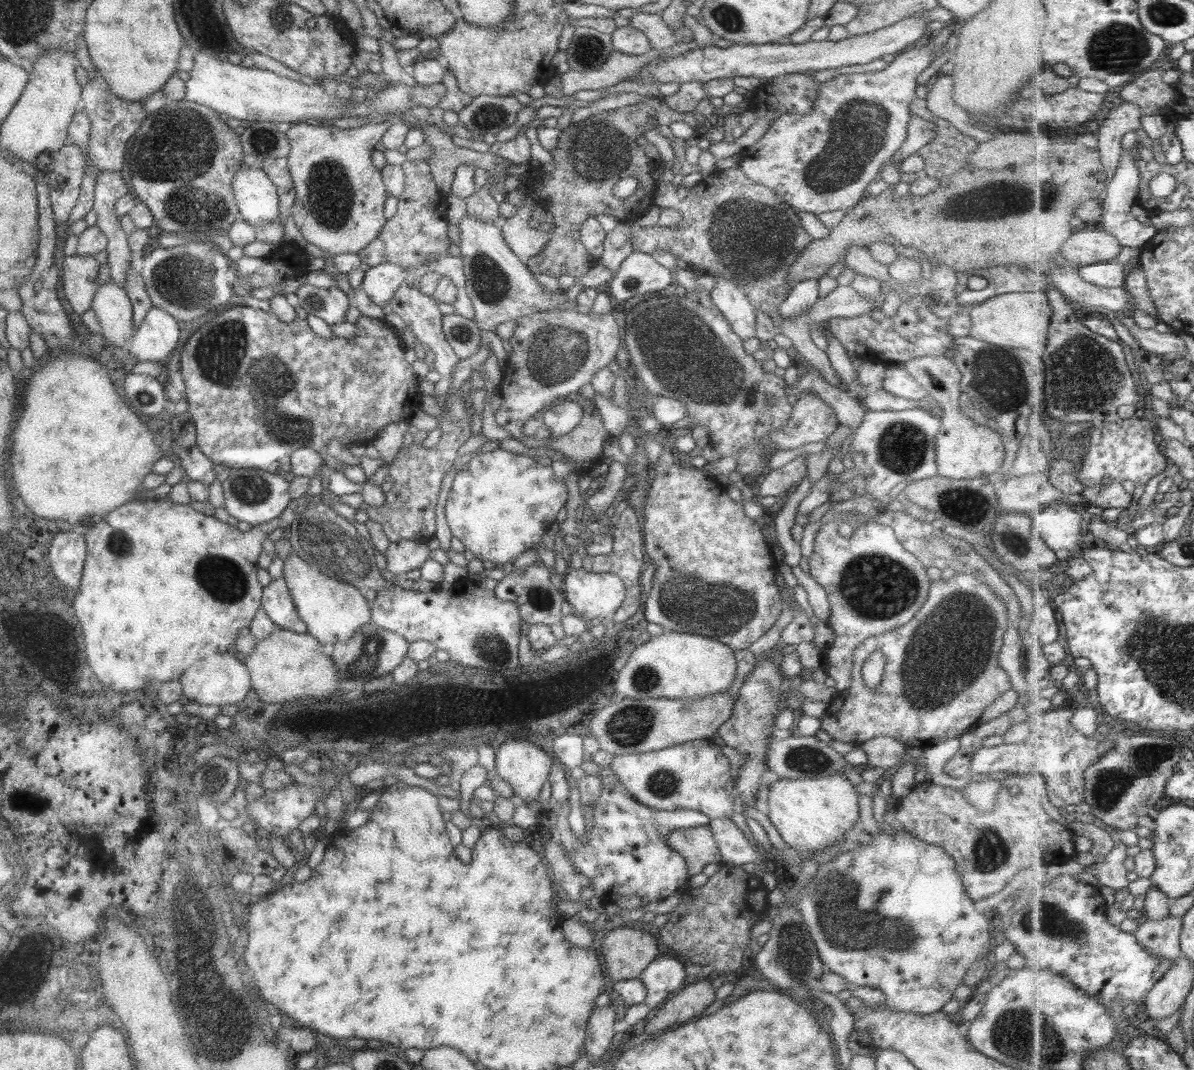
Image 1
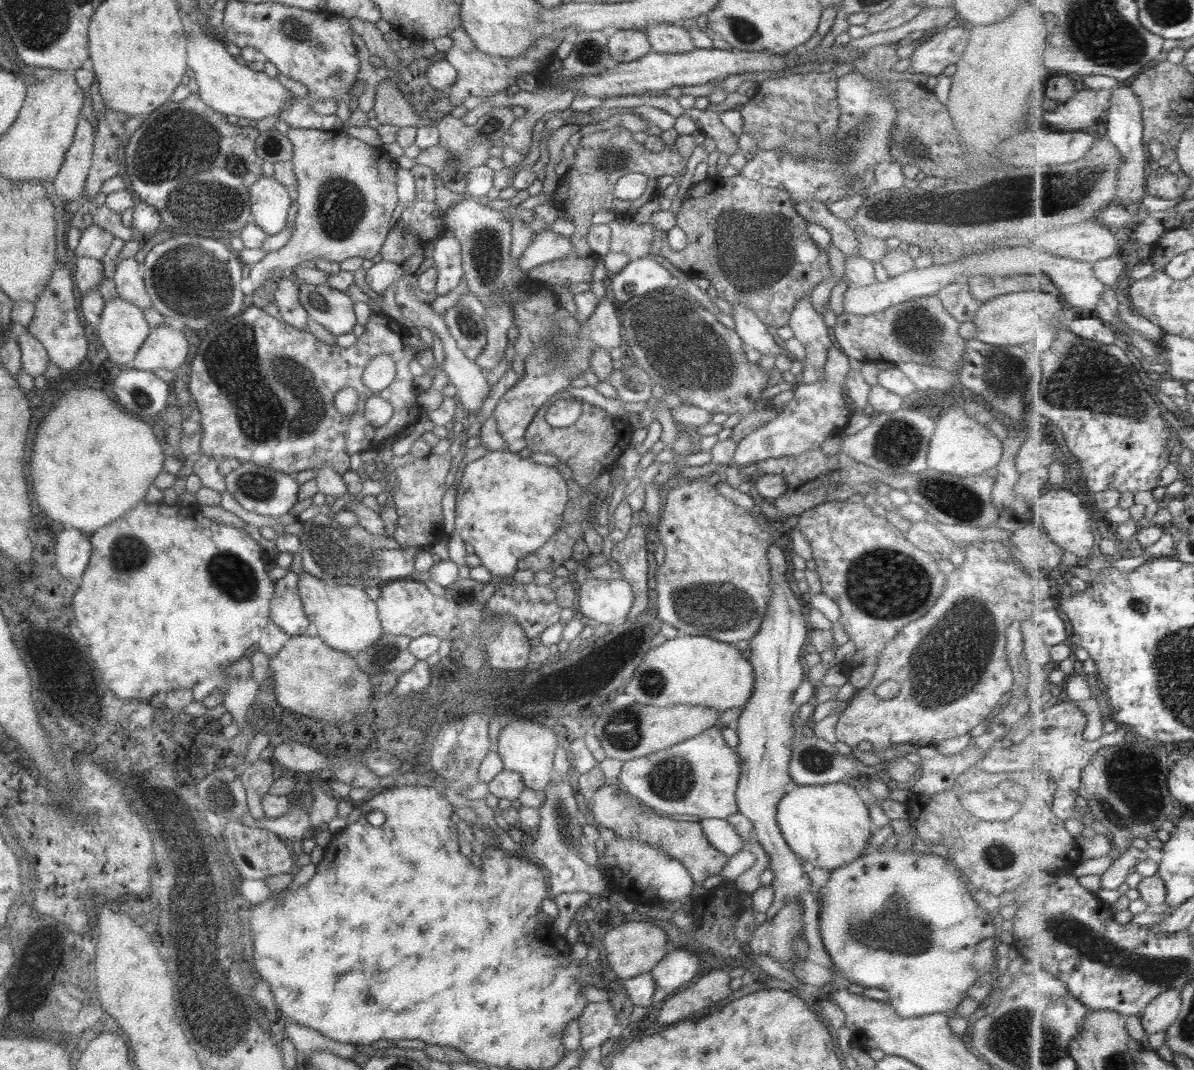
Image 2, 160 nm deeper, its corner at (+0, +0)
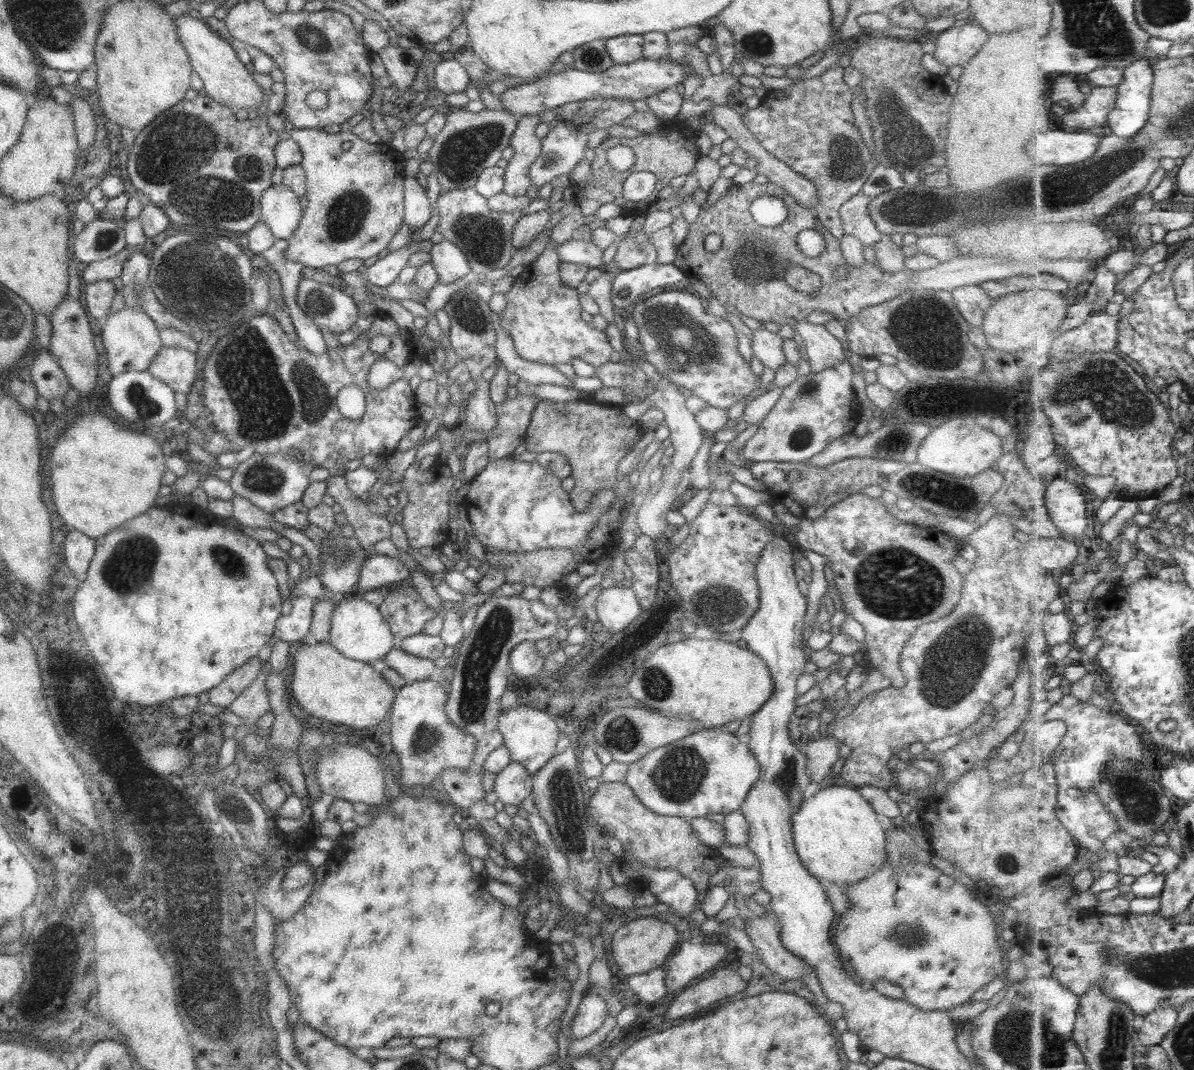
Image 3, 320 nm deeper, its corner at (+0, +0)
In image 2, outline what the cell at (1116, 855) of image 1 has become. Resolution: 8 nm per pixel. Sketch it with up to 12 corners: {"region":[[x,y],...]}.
{"region":[[1164,743],[1098,750],[1079,792],[1111,865],[1175,810]]}

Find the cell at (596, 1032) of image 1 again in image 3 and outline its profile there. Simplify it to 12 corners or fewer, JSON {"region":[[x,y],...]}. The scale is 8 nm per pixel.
{"region":[[584,994],[569,1024],[571,1039],[595,1032],[607,1016],[605,1002]]}

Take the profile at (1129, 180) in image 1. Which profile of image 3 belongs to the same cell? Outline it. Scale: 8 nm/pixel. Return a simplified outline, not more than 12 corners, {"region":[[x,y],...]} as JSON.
{"region":[[1149,57],[1124,68],[1112,134],[1148,123],[1154,81]]}

